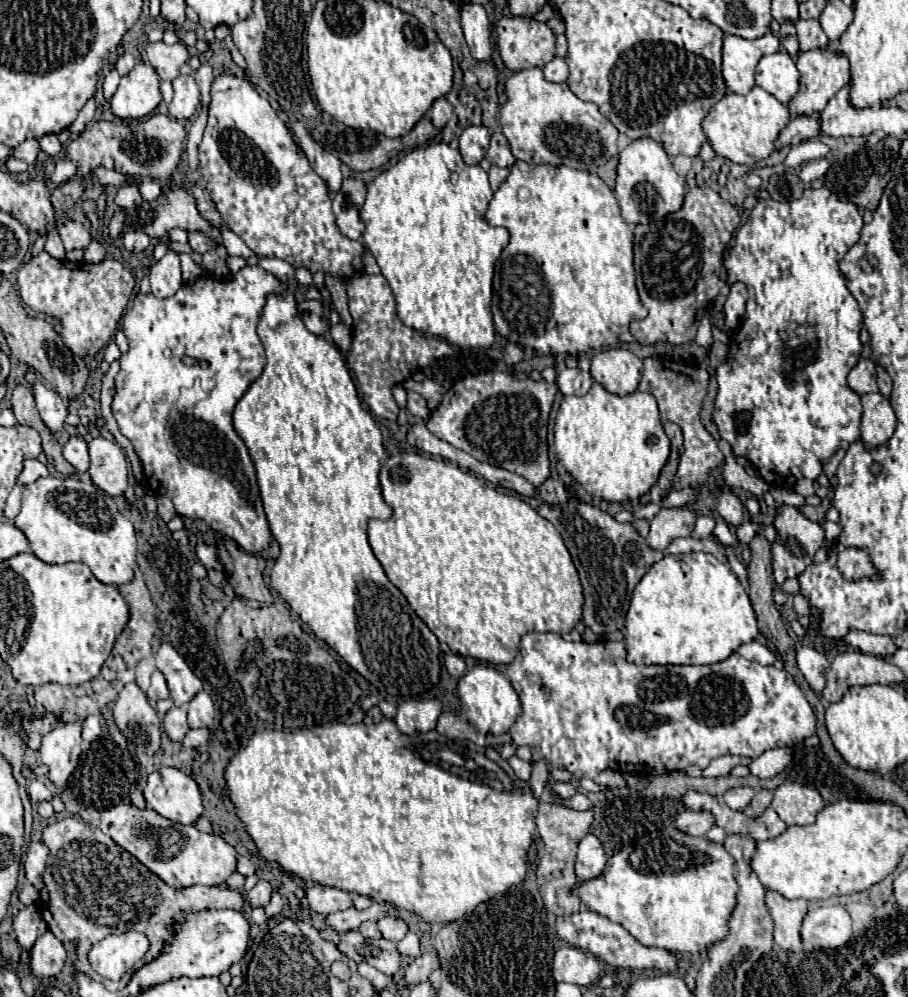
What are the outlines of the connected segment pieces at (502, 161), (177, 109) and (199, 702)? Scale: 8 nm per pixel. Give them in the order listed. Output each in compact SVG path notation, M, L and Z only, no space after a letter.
M499 129L491 135L491 143L489 143L485 159L497 167L511 167L515 163L515 157L511 155L511 149L509 149L509 143Z
M179 75L177 79L173 79L173 89L175 97L169 103L169 115L175 119L191 119L201 103L199 87L193 75Z
M199 691L191 701L189 701L189 727L199 729L199 727L209 727L213 723L213 713L215 705L209 693Z

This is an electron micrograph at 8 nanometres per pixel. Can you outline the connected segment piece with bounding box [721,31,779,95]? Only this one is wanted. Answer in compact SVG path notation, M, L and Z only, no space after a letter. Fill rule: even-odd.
M771 31L759 39L753 39L753 41L747 41L747 39L735 37L735 35L725 35L721 73L723 73L723 81L725 81L727 89L733 93L741 93L741 95L751 91L751 87L755 85L755 67L757 67L759 59L763 55L771 55L775 51L779 51L779 37L775 37Z

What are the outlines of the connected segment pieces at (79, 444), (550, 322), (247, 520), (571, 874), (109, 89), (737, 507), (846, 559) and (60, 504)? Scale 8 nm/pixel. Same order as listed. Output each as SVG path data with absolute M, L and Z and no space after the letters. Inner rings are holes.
M71 437L63 447L63 457L77 469L77 473L85 473L89 469L89 453L83 437Z
M517 161L511 167L509 177L505 183L495 191L487 215L489 225L505 227L511 235L509 245L503 249L499 261L495 263L495 277L493 277L493 299L491 299L491 311L495 329L501 337L505 337L511 343L517 343L521 347L531 347L539 355L555 355L555 353L585 353L589 349L601 349L607 345L615 345L619 341L619 335L629 331L629 323L635 319L645 319L647 309L641 305L637 289L635 289L635 269L633 269L633 229L625 223L621 217L621 209L613 197L613 191L595 175L589 171L575 171L571 167L551 167L551 165L529 165L523 161Z
M253 265L243 267L227 281L201 277L195 283L185 283L171 299L137 295L133 309L123 317L123 333L129 341L129 351L119 359L121 369L115 377L113 415L119 423L119 431L133 443L141 459L151 491L169 497L181 517L205 521L211 529L237 541L247 553L267 549L271 531L259 497L255 465L245 443L233 429L231 413L251 381L255 381L265 367L265 351L255 329L267 295L279 291L279 279Z
M533 763L533 773L529 779L529 787L533 797L539 801L539 809L537 809L537 833L539 839L543 841L543 851L541 851L541 861L537 867L537 883L539 883L539 891L543 897L545 907L549 909L549 913L553 915L565 915L565 913L575 913L581 909L581 901L571 895L571 889L577 883L575 877L575 851L577 851L577 843L583 839L583 835L589 833L589 827L593 823L593 811L571 811L553 803L545 803L541 799L543 793L543 785L547 785L547 765L545 763Z
M113 69L107 77L105 77L105 81L103 81L103 95L105 95L105 99L109 101L111 99L111 95L113 95L113 91L115 91L115 87L117 87L117 83L119 83L119 73Z
M723 487L717 493L717 511L719 515L731 523L731 525L739 525L743 519L743 503L739 501L739 497L733 493L731 487Z
M859 549L841 551L837 565L845 579L859 579L863 575L875 575L875 567L871 567L871 559L867 559L867 553Z
M37 479L23 487L21 511L15 527L25 533L31 553L45 563L81 561L107 585L123 585L133 579L137 539L133 525L117 511L111 495L81 479Z

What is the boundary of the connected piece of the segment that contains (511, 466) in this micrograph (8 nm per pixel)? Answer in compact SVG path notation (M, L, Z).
M501 371L469 375L443 395L443 401L427 419L427 429L477 461L517 473L539 487L551 477L547 431L555 393L557 385L543 379L533 381Z

